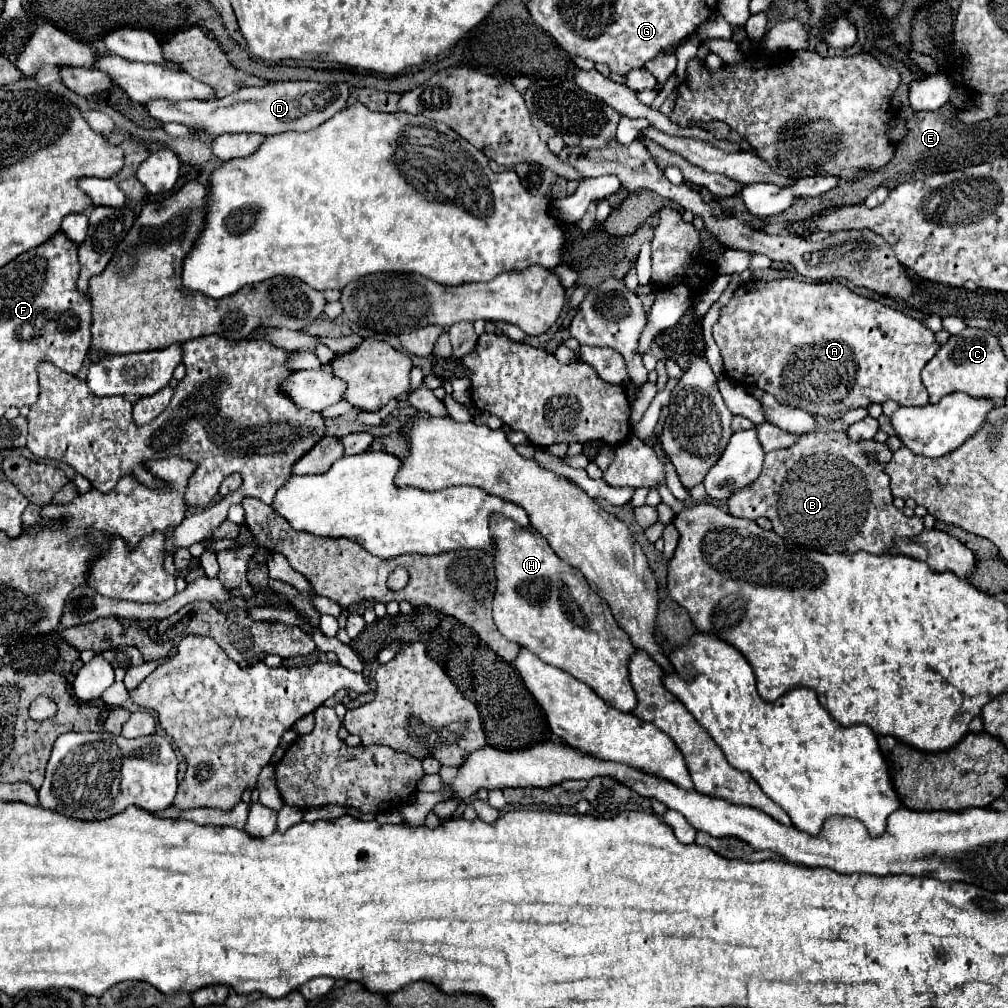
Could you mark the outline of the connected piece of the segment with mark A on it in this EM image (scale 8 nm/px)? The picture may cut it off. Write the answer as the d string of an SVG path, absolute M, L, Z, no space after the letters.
M794 278L772 280L772 282L750 280L742 286L738 286L736 292L732 294L730 302L720 310L720 318L712 326L712 334L714 334L714 340L720 348L720 354L724 358L724 370L732 380L756 386L756 388L772 394L780 404L788 404L788 406L794 406L794 408L800 408L800 410L808 412L810 416L824 416L828 420L838 420L844 412L868 406L872 402L882 404L886 400L894 400L900 406L926 406L928 404L928 392L926 392L926 388L920 380L920 372L926 366L926 362L940 348L940 344L934 338L934 332L928 330L920 320L914 320L912 316L896 312L890 306L884 306L884 304L872 300L872 298L858 296L848 286L844 286L840 282L800 282L800 280L794 280Z

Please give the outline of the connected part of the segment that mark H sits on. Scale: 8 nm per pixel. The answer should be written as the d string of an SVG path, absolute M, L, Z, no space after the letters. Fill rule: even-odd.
M492 514L490 518L490 536L494 540L492 558L496 572L496 590L492 600L492 616L498 630L518 646L528 648L546 664L570 672L574 678L586 682L608 706L614 706L622 712L632 712L636 706L636 694L628 678L628 656L634 654L634 646L626 632L614 620L610 608L600 596L588 586L582 572L566 564L556 556L546 538L534 528L520 528L514 520Z

